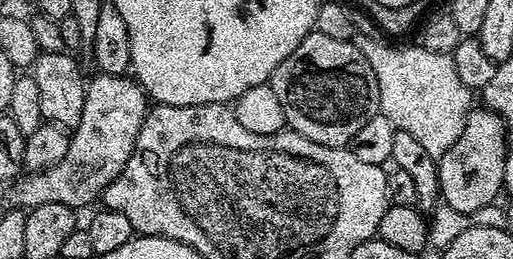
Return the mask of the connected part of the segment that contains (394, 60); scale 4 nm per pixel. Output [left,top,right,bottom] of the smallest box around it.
[355,35,471,159]

